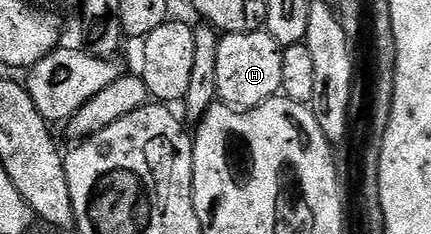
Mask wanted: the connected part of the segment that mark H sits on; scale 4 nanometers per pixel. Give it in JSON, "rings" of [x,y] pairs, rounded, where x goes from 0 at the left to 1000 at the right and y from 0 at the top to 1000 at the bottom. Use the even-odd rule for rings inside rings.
{"rings":[[[617,132],[524,141],[506,184],[503,419],[536,466],[587,466],[654,385],[659,209]]]}

